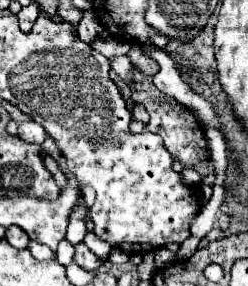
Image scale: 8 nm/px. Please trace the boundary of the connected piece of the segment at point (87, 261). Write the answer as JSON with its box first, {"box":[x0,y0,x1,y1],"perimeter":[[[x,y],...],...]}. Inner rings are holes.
{"box":[75,243,101,269],"perimeter":[[[79,243],[79,245],[75,245],[75,263],[77,265],[81,265],[83,269],[99,269],[101,267],[101,257],[97,257],[95,253],[91,253],[87,247],[85,247],[85,243]]]}

